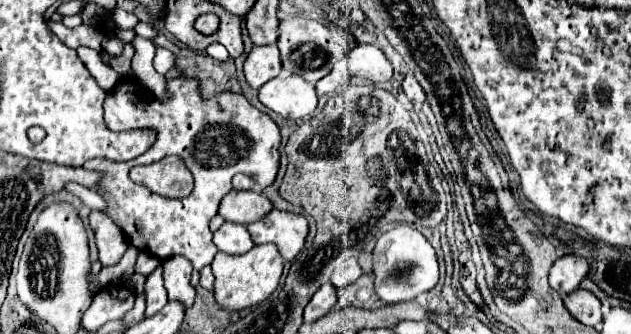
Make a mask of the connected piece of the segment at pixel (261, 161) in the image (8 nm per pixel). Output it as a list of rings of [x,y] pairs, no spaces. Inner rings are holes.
[[[130,74],[122,76],[120,82],[112,90],[106,92],[106,100],[103,104],[104,122],[108,128],[156,128],[158,130],[156,144],[142,156],[136,156],[132,162],[108,162],[104,158],[94,158],[94,160],[88,160],[84,164],[84,168],[102,174],[100,182],[96,182],[96,186],[92,186],[92,190],[96,190],[104,198],[104,202],[106,202],[104,214],[110,216],[114,220],[114,224],[126,234],[128,244],[136,246],[142,252],[150,252],[150,254],[158,256],[160,260],[170,258],[174,254],[186,256],[192,262],[194,270],[200,270],[202,266],[210,264],[214,254],[218,252],[218,248],[212,242],[212,232],[208,228],[208,222],[216,216],[216,210],[218,210],[218,204],[222,198],[233,189],[234,174],[246,174],[246,176],[254,178],[260,188],[266,188],[274,182],[278,166],[280,166],[280,154],[278,154],[280,130],[278,130],[276,122],[262,110],[254,108],[242,92],[224,90],[212,98],[202,98],[202,88],[196,78],[184,78],[184,76],[170,78],[166,82],[166,94],[170,94],[170,98],[166,98],[166,100],[158,100],[156,96],[152,96],[148,100],[148,98],[142,98],[144,94],[138,94],[138,92],[142,92],[142,90],[140,90],[140,84],[136,82],[136,78]],[[166,156],[180,156],[184,160],[184,164],[190,164],[190,172],[194,176],[196,188],[188,198],[178,200],[178,198],[156,196],[148,188],[130,180],[128,172],[132,166],[152,164]]]

